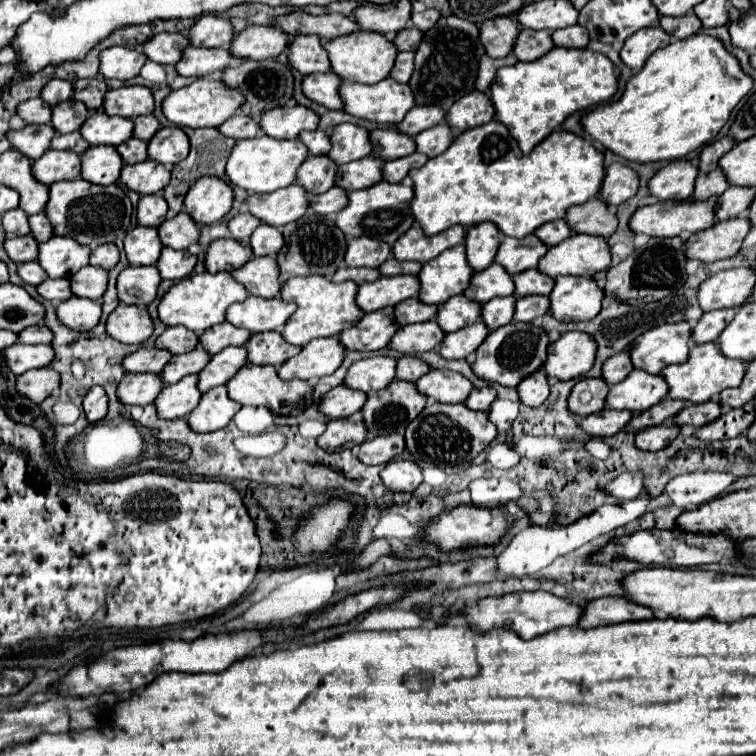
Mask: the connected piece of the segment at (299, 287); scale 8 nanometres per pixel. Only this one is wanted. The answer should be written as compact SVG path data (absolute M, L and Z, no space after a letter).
M316 274L292 278L290 282L286 282L282 286L282 292L280 292L282 300L298 304L294 316L290 316L290 320L286 322L286 328L282 332L284 340L294 346L306 346L314 338L336 336L342 330L358 324L358 320L364 316L364 312L356 304L356 292L358 292L358 284L352 280L334 284L332 280L328 280L324 276L316 276Z

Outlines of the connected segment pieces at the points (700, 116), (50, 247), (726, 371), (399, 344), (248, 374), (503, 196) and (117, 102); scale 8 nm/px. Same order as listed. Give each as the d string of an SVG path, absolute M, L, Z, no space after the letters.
M694 34L654 52L646 66L630 78L622 98L584 114L582 126L604 148L626 160L676 160L706 146L752 86L754 78L742 70L720 38Z
M52 236L52 240L40 244L38 262L50 278L64 278L84 268L88 264L88 256L88 246L66 236Z
M714 340L708 344L696 344L690 350L690 360L686 364L664 368L660 374L670 384L670 398L682 398L682 400L690 400L690 402L700 404L700 402L716 400L718 394L726 388L738 386L744 380L746 362L730 360L728 356L722 356L722 350L718 346L718 342Z
M428 320L428 322L420 322L420 324L410 324L410 326L402 326L390 346L402 354L418 354L418 352L430 352L436 350L442 340L444 340L446 332L442 332L442 328L438 326L436 320Z
M248 364L226 384L228 396L242 406L266 406L274 416L298 416L314 404L314 386L306 380L282 380L276 366L252 366Z
M490 120L488 124L476 126L460 134L452 146L446 150L446 154L440 154L436 158L430 158L422 168L410 170L410 178L414 182L414 200L412 200L412 212L414 218L420 222L424 232L428 236L434 236L438 232L444 232L446 228L454 224L462 226L474 226L480 222L494 222L506 236L522 238L538 230L542 224L564 218L566 210L574 204L588 202L594 198L604 180L604 152L592 142L582 136L576 136L572 132L556 130L552 136L548 136L544 142L540 142L530 156L524 156L516 144L516 140L510 136L506 126L498 120Z
M122 86L118 90L108 90L104 100L104 110L110 116L134 118L154 112L154 96L146 86Z

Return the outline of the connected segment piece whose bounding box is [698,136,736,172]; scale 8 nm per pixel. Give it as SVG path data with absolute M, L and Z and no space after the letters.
M724 136L724 138L720 138L720 140L708 144L708 146L702 150L702 154L700 154L700 166L698 166L700 172L712 172L712 170L716 170L716 168L718 168L718 160L720 160L728 150L732 150L734 144L736 144L736 142L734 142L730 136Z

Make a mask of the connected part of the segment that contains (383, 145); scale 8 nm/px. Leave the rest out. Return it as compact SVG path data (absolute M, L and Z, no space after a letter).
M372 130L370 140L374 144L374 154L384 160L396 160L404 158L412 152L416 152L416 142L408 134L402 134L398 130Z

